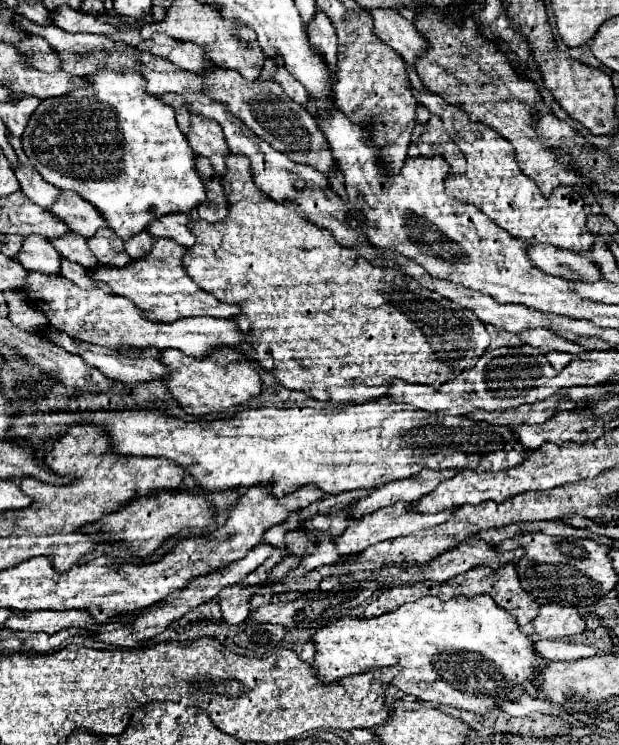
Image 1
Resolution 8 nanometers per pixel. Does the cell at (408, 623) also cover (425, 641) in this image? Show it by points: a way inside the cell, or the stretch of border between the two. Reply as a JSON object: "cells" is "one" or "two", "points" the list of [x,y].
{"cells":"one","points":[[412,635]]}

